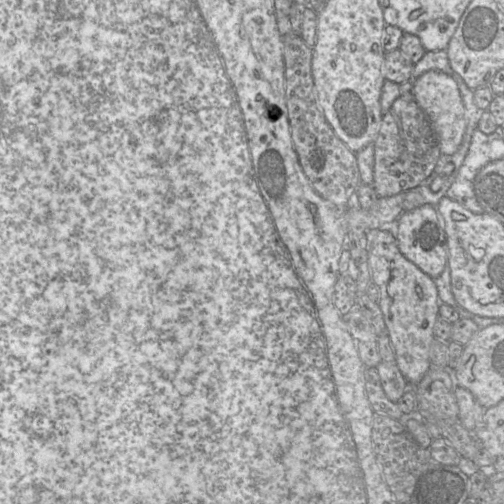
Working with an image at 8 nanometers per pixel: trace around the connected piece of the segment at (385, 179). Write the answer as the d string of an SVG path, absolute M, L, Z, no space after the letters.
M398 97L383 115L374 141L374 178L372 187L379 198L407 192L422 184L433 172L441 156L432 125L415 100Z

